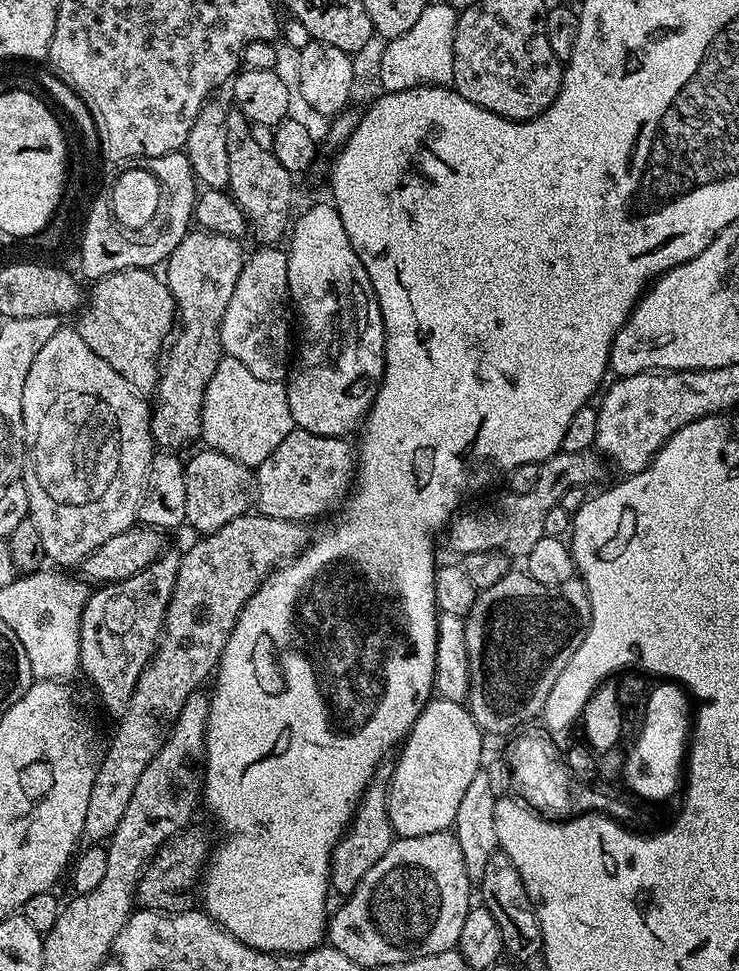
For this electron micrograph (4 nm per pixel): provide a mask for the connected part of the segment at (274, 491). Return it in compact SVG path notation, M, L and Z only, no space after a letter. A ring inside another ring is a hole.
M295 427L269 457L254 468L254 504L260 507L257 508L259 515L304 522L307 516L316 516L327 508L335 509L347 497L358 467L357 453L348 442L339 436L319 436Z

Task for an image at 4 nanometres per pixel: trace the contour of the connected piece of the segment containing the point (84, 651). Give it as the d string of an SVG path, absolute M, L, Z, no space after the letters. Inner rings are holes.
M165 551L159 559L146 566L142 571L120 580L116 583L105 583L97 587L89 595L80 619L80 667L86 679L92 683L94 691L100 695L100 700L115 714L123 713L124 707L130 702L134 694L134 686L142 674L142 670L152 660L164 630L164 619L168 613L168 603L174 594L176 575L180 565L180 556Z

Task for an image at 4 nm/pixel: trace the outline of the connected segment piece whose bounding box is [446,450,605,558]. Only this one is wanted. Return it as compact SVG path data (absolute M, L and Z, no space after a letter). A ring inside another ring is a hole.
M595 451L587 452L555 452L550 459L540 464L538 483L526 494L508 492L501 500L493 502L489 508L481 512L472 512L469 516L457 515L447 525L446 537L448 544L454 551L460 552L461 557L475 552L502 552L509 558L527 557L530 550L544 534L546 514L554 510L560 503L562 494L572 487L585 487L596 484L604 476L605 461Z

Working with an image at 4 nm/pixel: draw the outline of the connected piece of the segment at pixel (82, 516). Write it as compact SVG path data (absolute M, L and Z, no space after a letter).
M62 326L44 346L33 360L30 372L26 375L26 382L22 395L22 418L25 419L25 456L22 479L26 486L26 494L30 494L30 519L34 526L38 526L38 534L42 538L45 557L53 560L53 565L68 566L74 564L80 566L85 558L98 550L104 542L109 541L116 534L137 523L136 515L140 509L140 499L144 497L144 483L148 480L148 467L154 455L154 441L152 438L152 418L150 415L150 404L147 404L145 397L132 387L114 366L110 366L82 338L77 334L75 327Z

